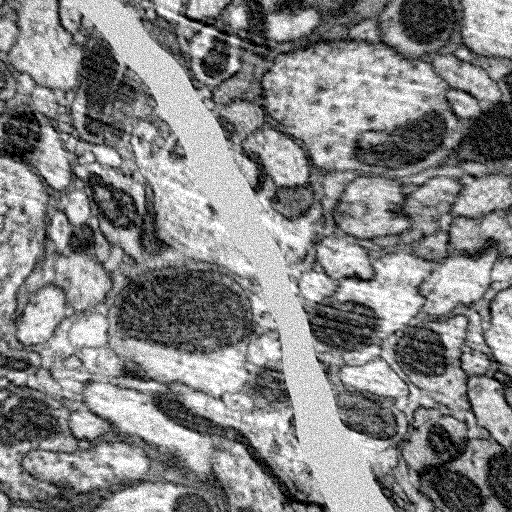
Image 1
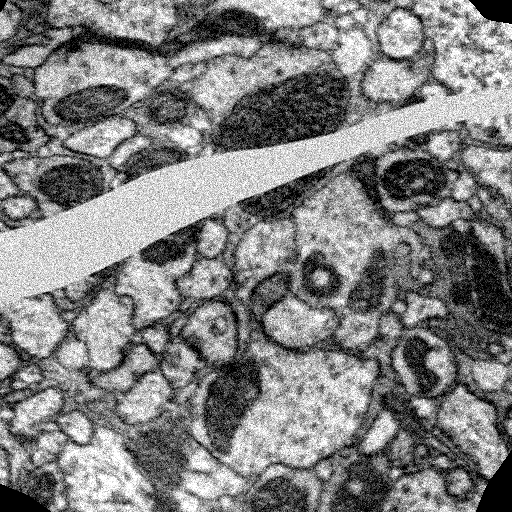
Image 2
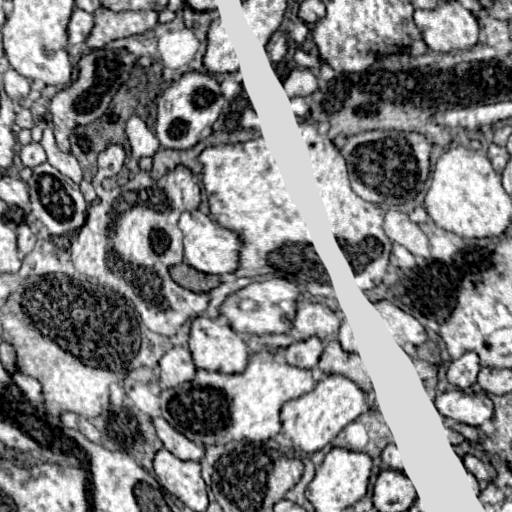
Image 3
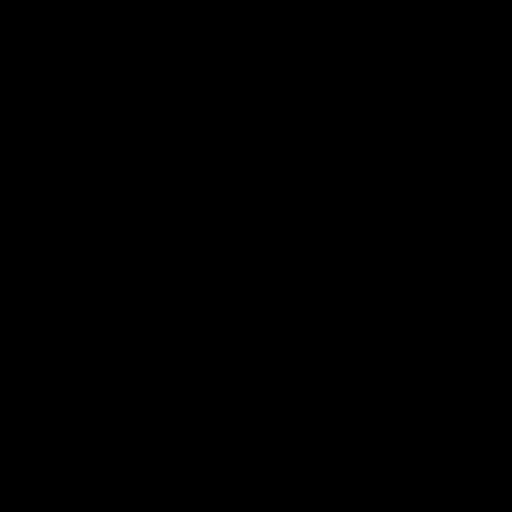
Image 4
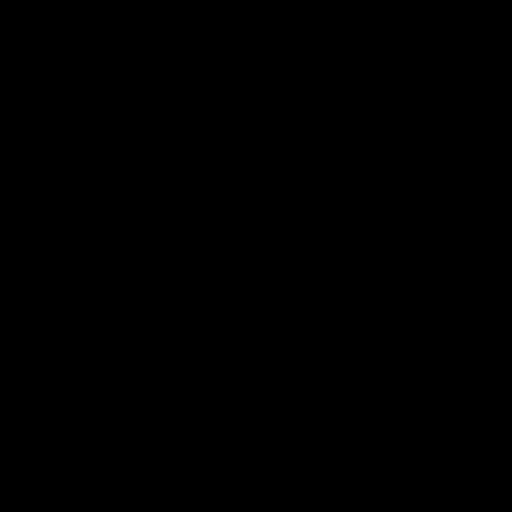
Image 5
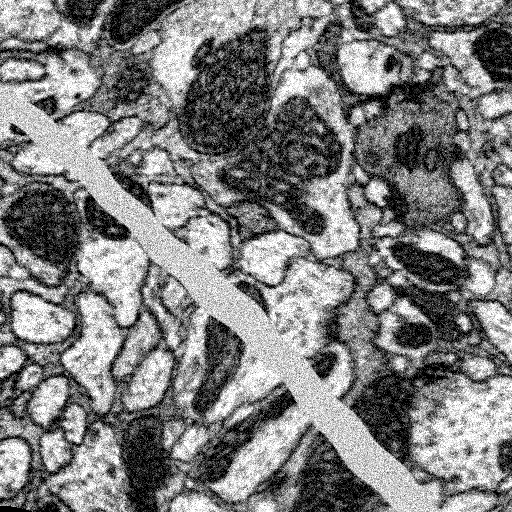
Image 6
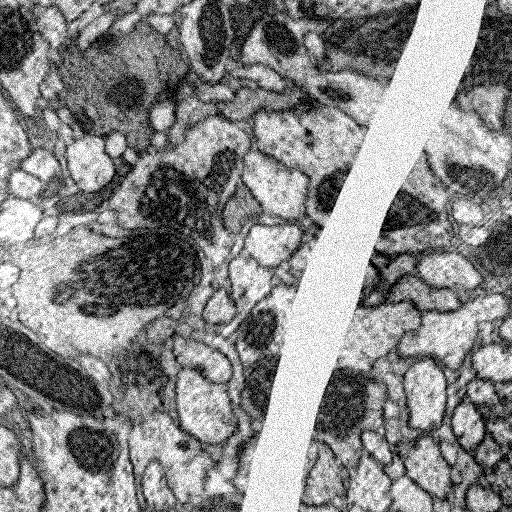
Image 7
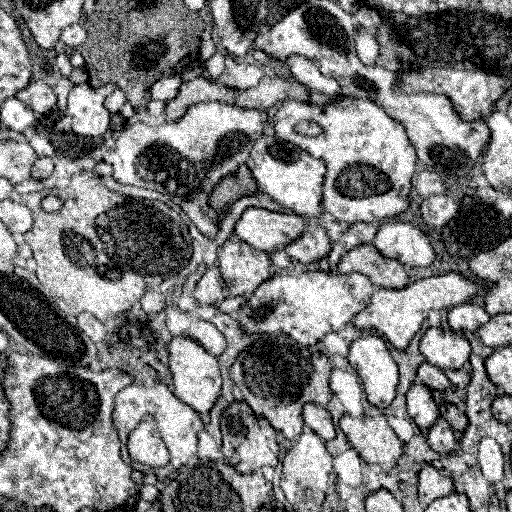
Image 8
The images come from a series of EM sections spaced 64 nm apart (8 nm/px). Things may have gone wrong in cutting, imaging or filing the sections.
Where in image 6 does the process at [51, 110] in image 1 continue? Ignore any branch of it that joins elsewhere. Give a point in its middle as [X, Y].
[494, 105]

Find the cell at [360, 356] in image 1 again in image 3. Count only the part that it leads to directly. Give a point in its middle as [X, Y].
[177, 444]

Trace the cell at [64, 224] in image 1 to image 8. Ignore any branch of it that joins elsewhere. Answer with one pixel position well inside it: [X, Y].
[15, 115]

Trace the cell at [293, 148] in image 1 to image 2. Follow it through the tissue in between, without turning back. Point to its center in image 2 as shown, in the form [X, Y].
[289, 323]

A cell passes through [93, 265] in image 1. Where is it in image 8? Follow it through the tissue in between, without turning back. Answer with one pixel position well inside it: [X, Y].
[10, 155]

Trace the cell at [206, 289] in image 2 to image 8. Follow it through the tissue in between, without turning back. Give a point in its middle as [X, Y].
[244, 268]

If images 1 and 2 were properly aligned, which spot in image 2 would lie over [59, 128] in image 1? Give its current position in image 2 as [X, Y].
[499, 200]

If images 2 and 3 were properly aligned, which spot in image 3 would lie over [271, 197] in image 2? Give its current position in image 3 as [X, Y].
[119, 325]

